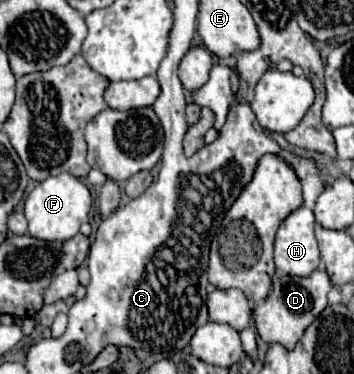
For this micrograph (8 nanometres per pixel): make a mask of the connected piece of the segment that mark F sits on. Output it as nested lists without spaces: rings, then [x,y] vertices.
[[[67,172],[51,176],[39,182],[25,198],[25,218],[29,222],[29,236],[45,242],[69,240],[79,232],[79,226],[87,220],[89,210],[91,210],[91,194],[79,178]]]

